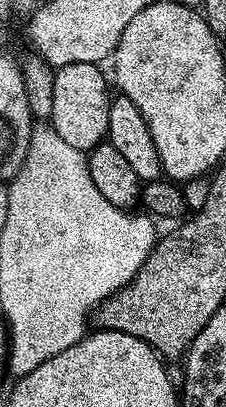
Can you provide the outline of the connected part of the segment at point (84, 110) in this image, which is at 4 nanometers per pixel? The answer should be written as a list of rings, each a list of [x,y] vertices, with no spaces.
[[[75,62],[53,72],[53,119],[51,126],[67,146],[86,154],[108,137],[107,110],[111,91],[96,64]]]

